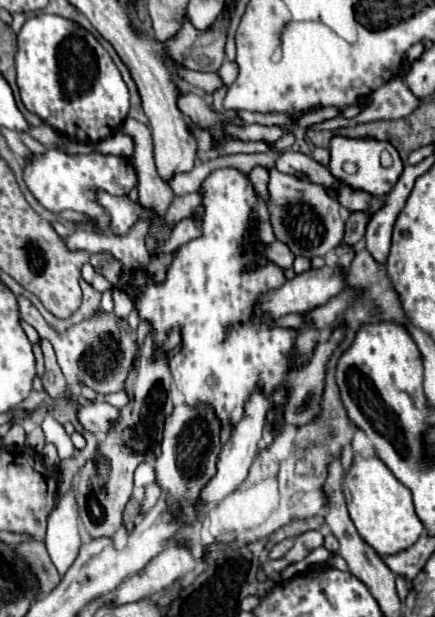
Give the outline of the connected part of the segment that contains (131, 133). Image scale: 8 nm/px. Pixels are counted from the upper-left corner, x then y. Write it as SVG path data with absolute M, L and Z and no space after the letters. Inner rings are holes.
M128 117L120 131L134 141L132 161L134 161L136 173L138 173L138 195L140 195L142 207L152 209L158 215L164 213L170 207L174 193L156 171L154 157L152 157L150 129L146 125L142 125L140 121Z

